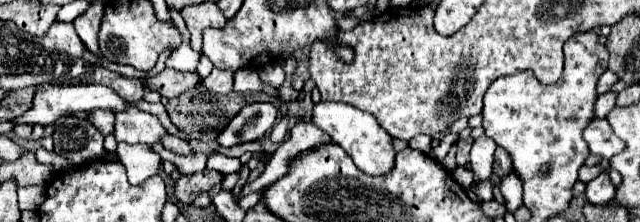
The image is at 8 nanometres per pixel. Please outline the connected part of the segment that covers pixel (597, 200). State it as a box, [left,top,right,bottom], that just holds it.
[586,172,616,206]

